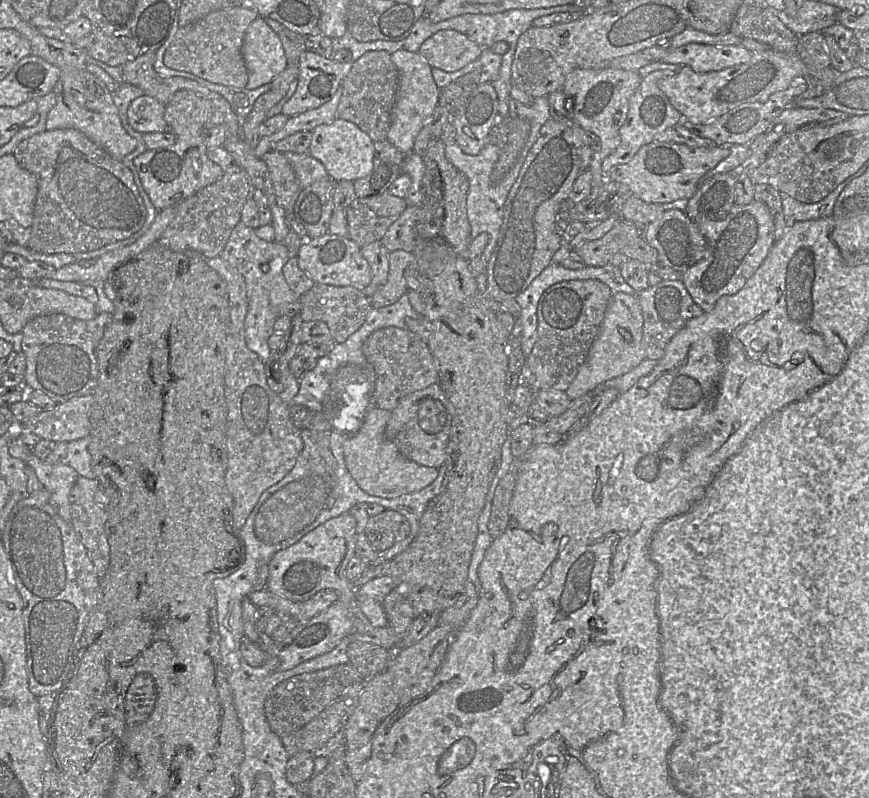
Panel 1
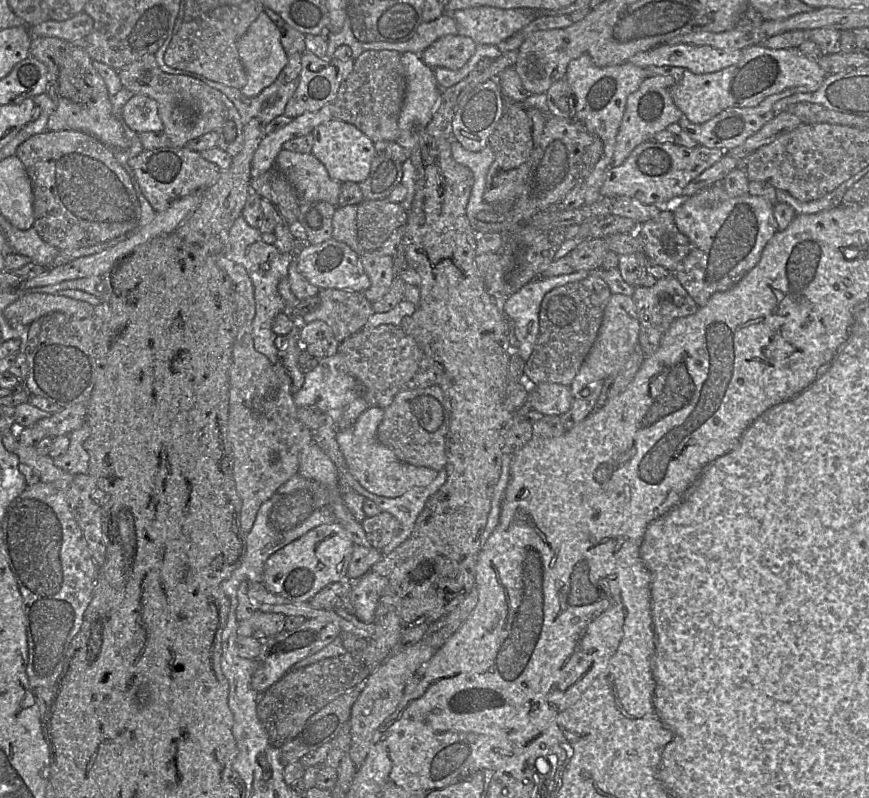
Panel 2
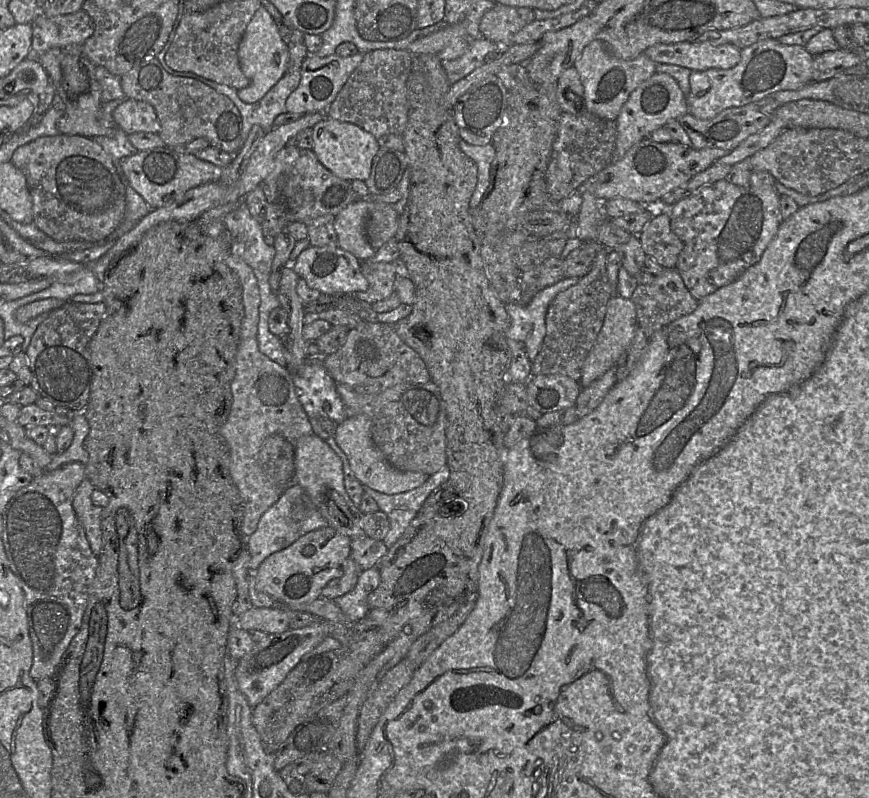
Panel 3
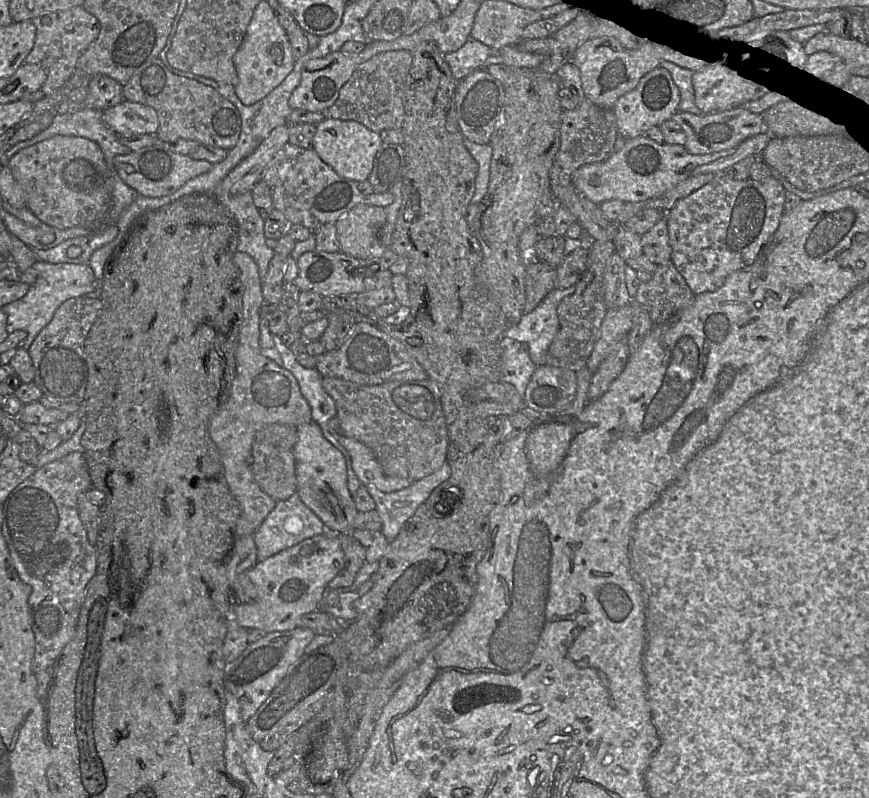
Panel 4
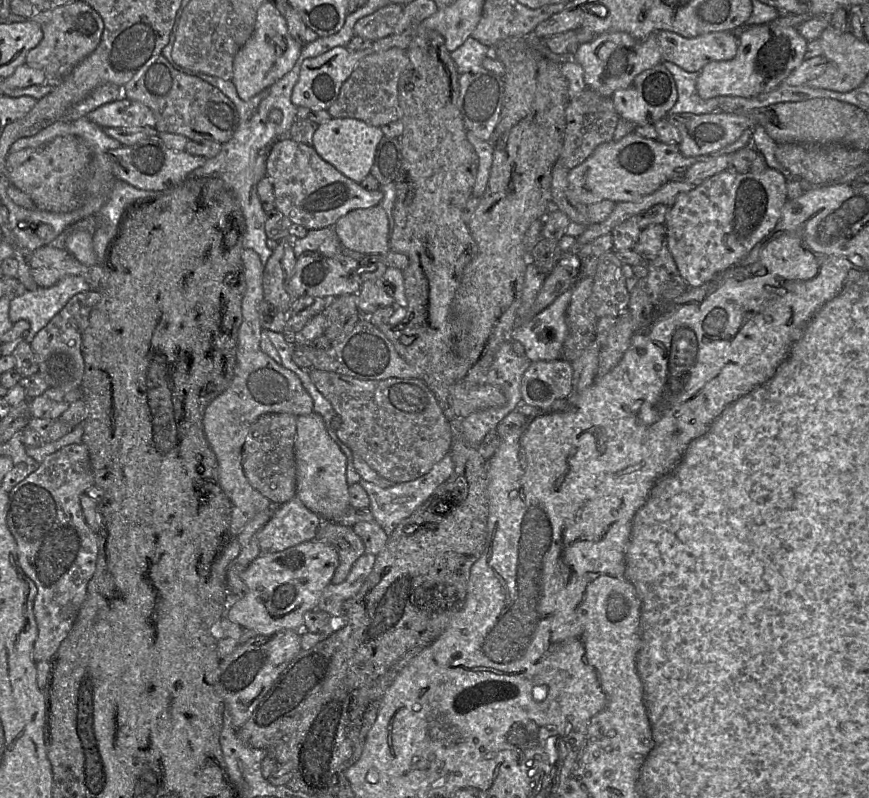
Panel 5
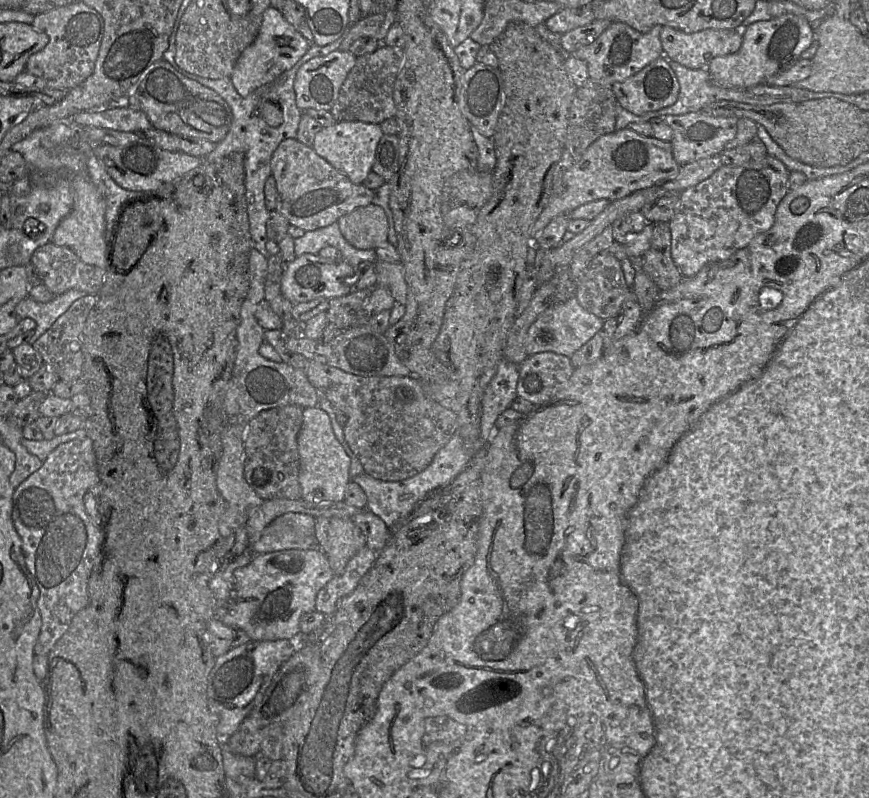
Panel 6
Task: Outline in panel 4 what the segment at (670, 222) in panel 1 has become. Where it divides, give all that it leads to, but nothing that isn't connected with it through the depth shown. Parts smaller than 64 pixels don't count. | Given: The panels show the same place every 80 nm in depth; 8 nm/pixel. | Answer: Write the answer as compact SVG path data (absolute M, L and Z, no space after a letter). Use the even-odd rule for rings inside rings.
M663 217L648 232L641 235L642 251L652 262L664 265L672 262L667 219Z

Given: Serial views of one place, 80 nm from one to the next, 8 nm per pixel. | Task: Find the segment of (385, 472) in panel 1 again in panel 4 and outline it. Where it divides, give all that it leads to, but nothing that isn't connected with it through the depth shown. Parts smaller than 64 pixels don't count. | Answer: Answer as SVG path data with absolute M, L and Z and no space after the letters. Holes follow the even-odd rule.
M342 433L337 434L337 439L349 453L352 468L365 487L374 485L378 490L390 493L407 488L412 484L413 481L406 478L386 475L373 451L362 442Z

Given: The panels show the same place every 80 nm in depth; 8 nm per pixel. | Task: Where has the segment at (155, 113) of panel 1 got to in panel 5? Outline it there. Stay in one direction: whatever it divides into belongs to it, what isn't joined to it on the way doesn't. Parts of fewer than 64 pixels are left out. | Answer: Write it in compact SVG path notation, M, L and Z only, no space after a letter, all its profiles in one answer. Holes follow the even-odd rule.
M127 98L100 106L86 117L102 128L154 128L156 124L150 108Z

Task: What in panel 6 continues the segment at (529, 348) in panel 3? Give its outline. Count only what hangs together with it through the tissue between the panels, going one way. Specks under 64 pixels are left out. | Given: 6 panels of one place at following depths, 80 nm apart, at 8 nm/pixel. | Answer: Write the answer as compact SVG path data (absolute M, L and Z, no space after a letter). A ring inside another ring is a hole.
M573 297L562 303L553 303L530 326L526 338L528 356L540 352L553 352L570 358L586 342L602 330L605 320L584 309Z

